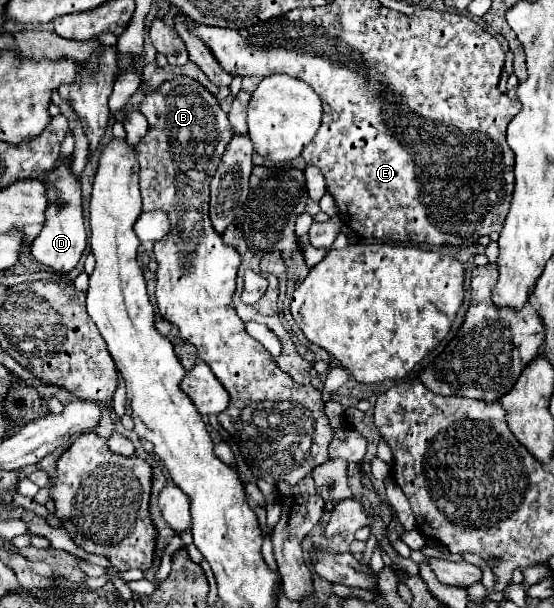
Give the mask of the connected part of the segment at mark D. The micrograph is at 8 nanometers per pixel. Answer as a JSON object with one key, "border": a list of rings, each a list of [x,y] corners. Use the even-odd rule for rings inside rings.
{"border":[[[70,159],[58,167],[48,171],[42,181],[48,187],[48,199],[50,207],[46,209],[46,223],[42,233],[36,237],[34,245],[30,247],[36,261],[44,263],[46,267],[54,269],[56,273],[70,273],[86,247],[86,231],[84,231],[84,219],[82,219],[82,195],[80,195],[80,181],[70,173]]]}

